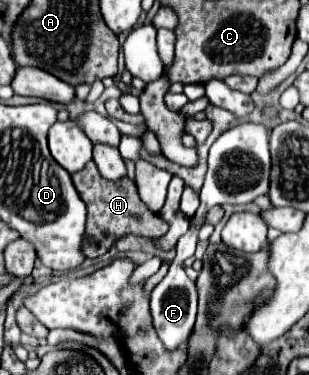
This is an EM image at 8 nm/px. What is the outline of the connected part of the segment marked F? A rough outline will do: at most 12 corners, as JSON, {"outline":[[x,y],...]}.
{"outline":[[181,268],[151,292],[151,318],[165,350],[193,330],[195,282]]}

